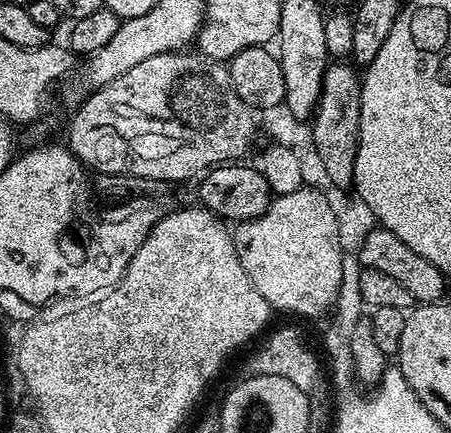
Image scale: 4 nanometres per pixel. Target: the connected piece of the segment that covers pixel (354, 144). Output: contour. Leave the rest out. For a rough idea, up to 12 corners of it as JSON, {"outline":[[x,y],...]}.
{"outline":[[328,64],[311,141],[330,184],[355,180],[361,77]]}

